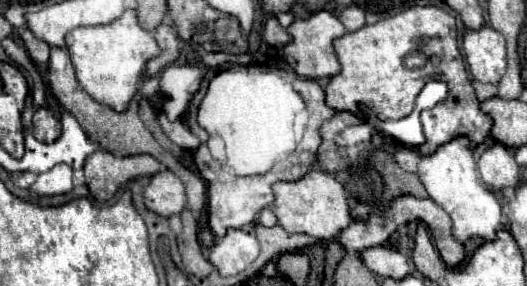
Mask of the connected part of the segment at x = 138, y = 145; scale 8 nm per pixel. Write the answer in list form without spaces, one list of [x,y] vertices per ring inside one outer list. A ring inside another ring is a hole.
[[[51,47],[51,57],[49,57],[49,85],[51,85],[51,91],[53,95],[61,101],[61,105],[71,113],[75,115],[75,119],[79,119],[81,127],[87,131],[87,135],[91,135],[91,141],[101,145],[101,149],[113,153],[113,155],[119,155],[119,157],[125,157],[125,155],[137,155],[137,153],[149,153],[153,155],[155,159],[159,159],[169,171],[173,171],[175,175],[179,175],[179,179],[183,179],[183,185],[187,189],[187,205],[193,213],[201,213],[205,201],[207,201],[207,193],[205,193],[205,183],[199,175],[195,175],[193,171],[185,169],[171,153],[167,153],[163,147],[159,147],[159,143],[155,143],[153,135],[143,127],[139,115],[137,115],[137,103],[141,99],[141,95],[145,97],[153,97],[159,93],[159,79],[147,79],[145,81],[145,87],[131,99],[129,107],[123,111],[123,113],[117,113],[117,111],[111,111],[109,107],[103,107],[101,103],[93,101],[77,83],[77,77],[75,77],[75,67],[69,59],[69,53],[65,47]]]

